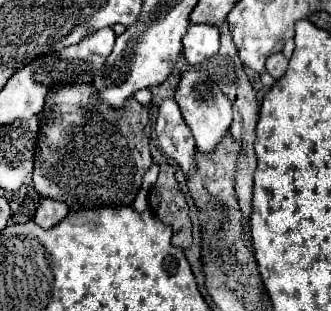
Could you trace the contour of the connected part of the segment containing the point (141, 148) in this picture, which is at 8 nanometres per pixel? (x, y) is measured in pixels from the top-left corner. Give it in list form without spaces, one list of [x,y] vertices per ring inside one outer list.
[[[72,85],[50,95],[48,107],[40,115],[34,189],[42,197],[64,201],[70,211],[130,205],[134,201],[142,175],[152,165],[144,133],[148,123],[144,105],[132,97],[120,109],[104,107],[94,99],[90,85]]]

